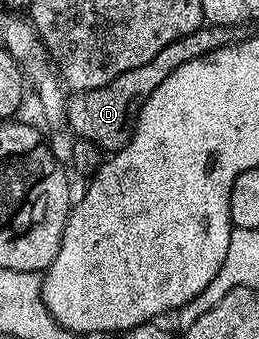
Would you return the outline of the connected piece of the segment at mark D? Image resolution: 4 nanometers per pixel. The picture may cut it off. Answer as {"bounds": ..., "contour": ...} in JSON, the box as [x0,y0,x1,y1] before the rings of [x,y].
{"bounds":[66,23,231,155],"contour":[[[204,23],[192,35],[184,35],[184,39],[176,39],[176,43],[168,43],[160,55],[148,59],[148,63],[140,63],[140,67],[132,67],[132,71],[124,71],[110,85],[96,87],[87,93],[74,93],[66,102],[66,123],[69,132],[75,138],[90,141],[107,154],[113,155],[130,141],[134,134],[134,119],[142,109],[143,103],[150,98],[152,91],[172,75],[178,67],[192,59],[200,59],[200,55],[208,55],[222,45],[231,44],[231,30],[225,25]]]}

